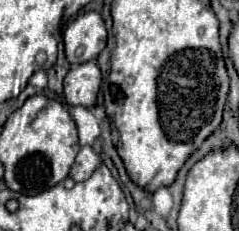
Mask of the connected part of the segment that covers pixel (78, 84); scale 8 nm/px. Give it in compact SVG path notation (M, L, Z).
M87 61L71 69L65 77L65 99L69 105L91 107L101 87L101 71L95 61Z

